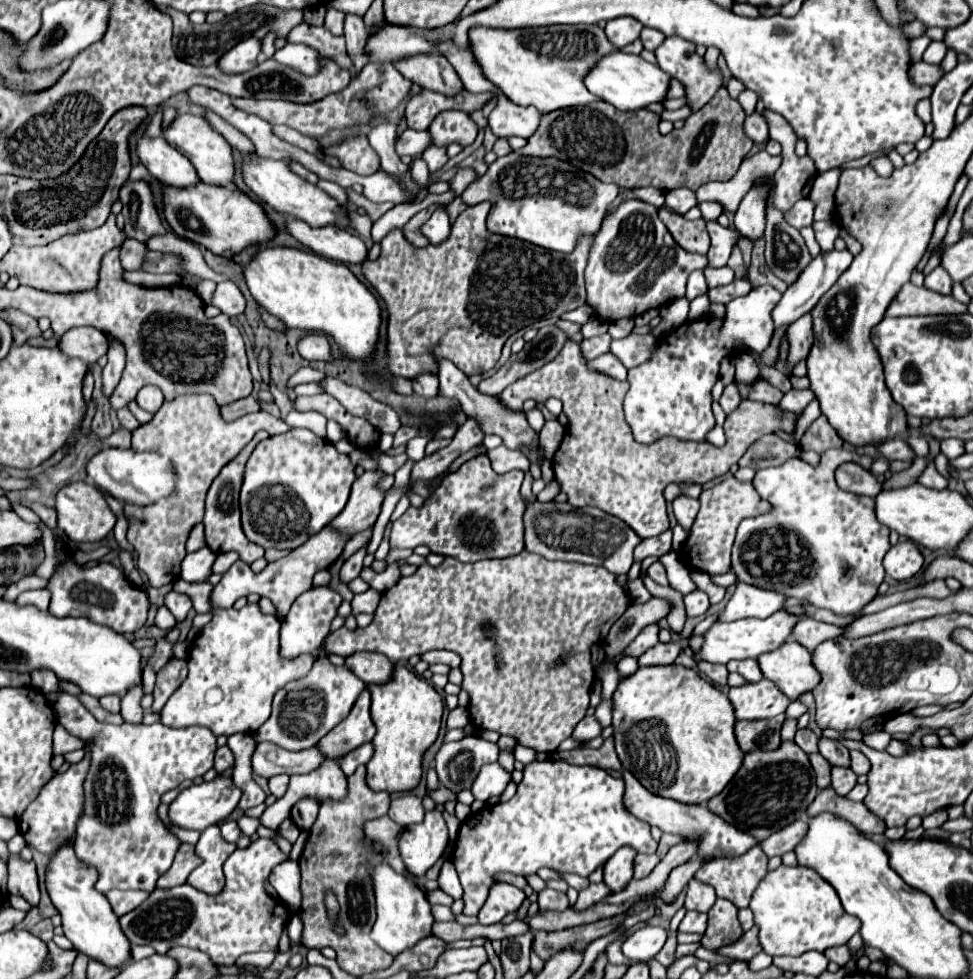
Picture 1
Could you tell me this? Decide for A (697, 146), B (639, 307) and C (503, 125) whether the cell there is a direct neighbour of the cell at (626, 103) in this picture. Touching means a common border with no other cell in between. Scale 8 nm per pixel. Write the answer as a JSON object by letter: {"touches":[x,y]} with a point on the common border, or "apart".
{"A":{"touches":[618,108]},"B":"apart","C":"apart"}

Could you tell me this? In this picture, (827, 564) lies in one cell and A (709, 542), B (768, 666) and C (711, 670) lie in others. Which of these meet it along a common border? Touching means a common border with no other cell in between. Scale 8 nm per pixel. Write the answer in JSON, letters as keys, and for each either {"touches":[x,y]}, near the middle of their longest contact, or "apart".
{"A":{"touches":[748,517]},"B":"apart","C":"apart"}

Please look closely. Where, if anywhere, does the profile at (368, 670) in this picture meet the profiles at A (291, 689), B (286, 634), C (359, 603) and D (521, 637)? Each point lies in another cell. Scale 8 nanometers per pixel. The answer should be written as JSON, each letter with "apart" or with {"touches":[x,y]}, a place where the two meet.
{"A":{"touches":[355,675]},"B":"apart","C":"apart","D":{"touches":[373,653]}}

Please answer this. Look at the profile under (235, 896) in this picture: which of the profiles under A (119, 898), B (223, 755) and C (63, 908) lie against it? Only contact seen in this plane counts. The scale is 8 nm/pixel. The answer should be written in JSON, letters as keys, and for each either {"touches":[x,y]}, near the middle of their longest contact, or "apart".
{"A":{"touches":[135,907]},"B":"apart","C":{"touches":[123,932]}}

